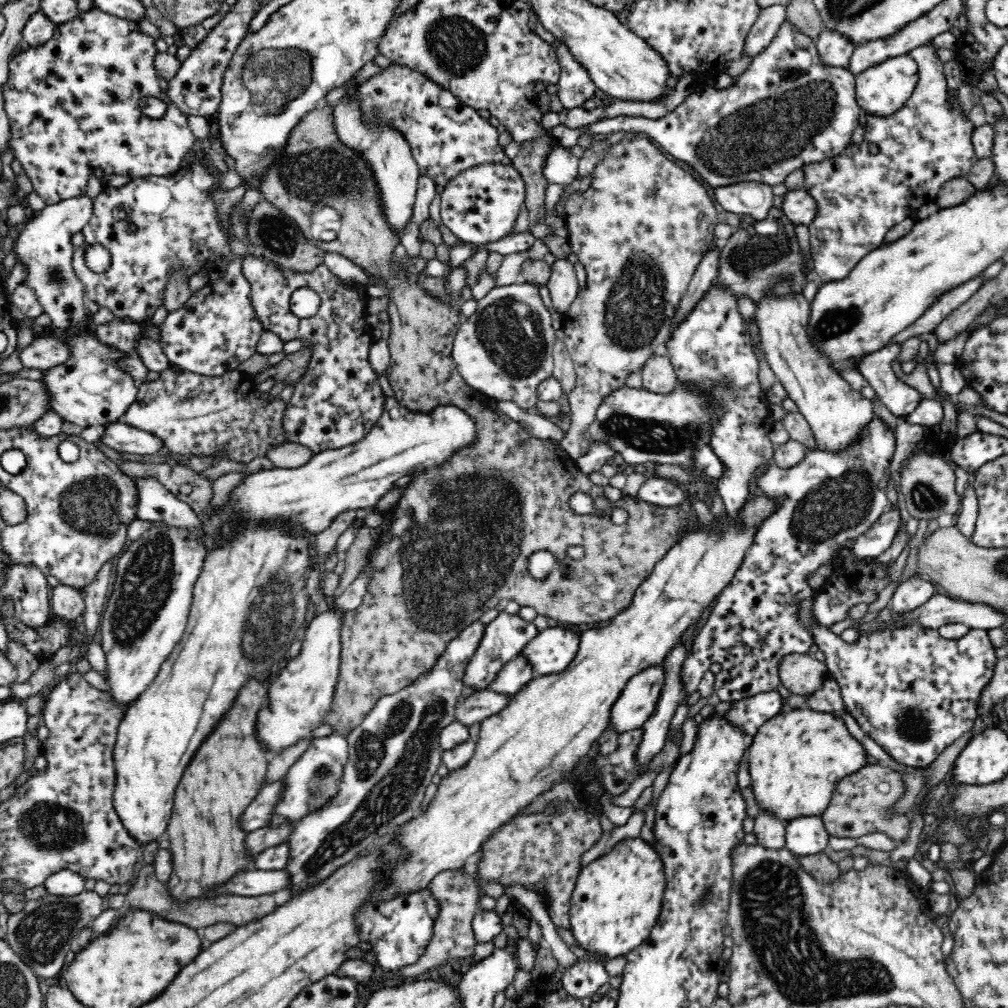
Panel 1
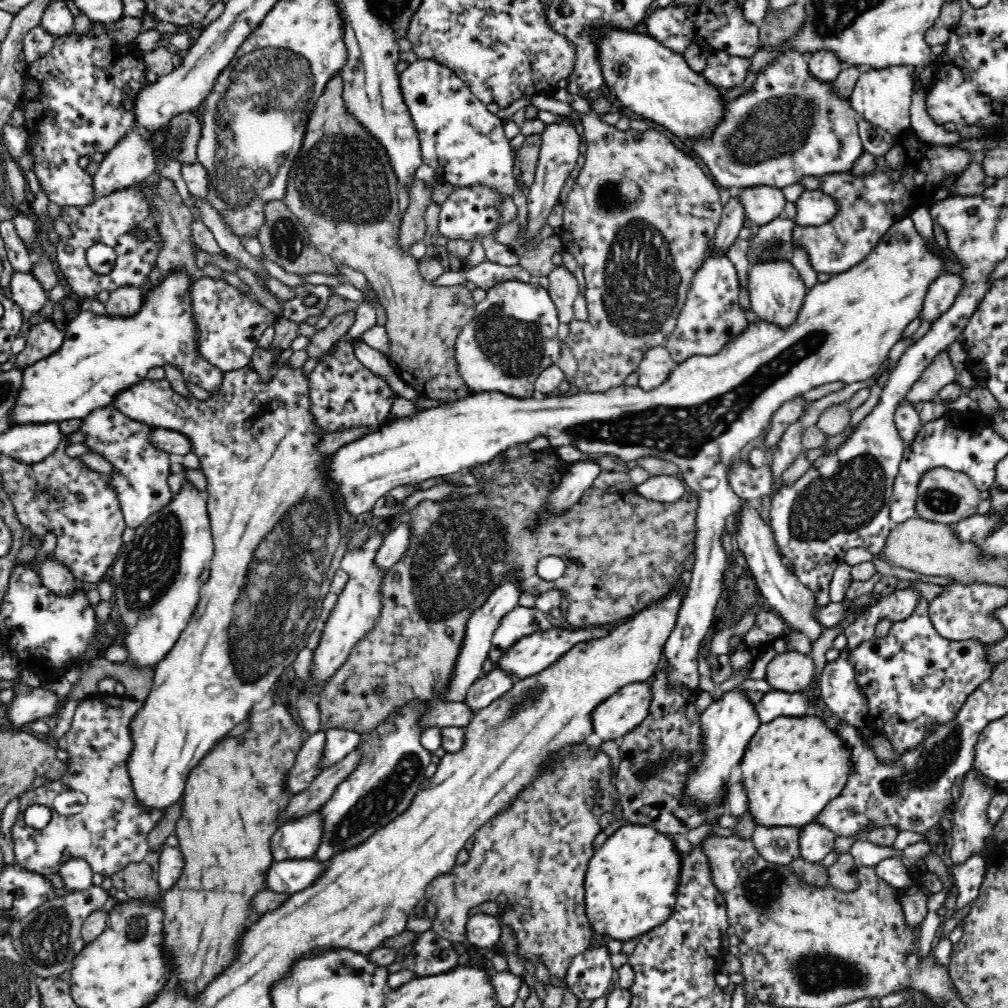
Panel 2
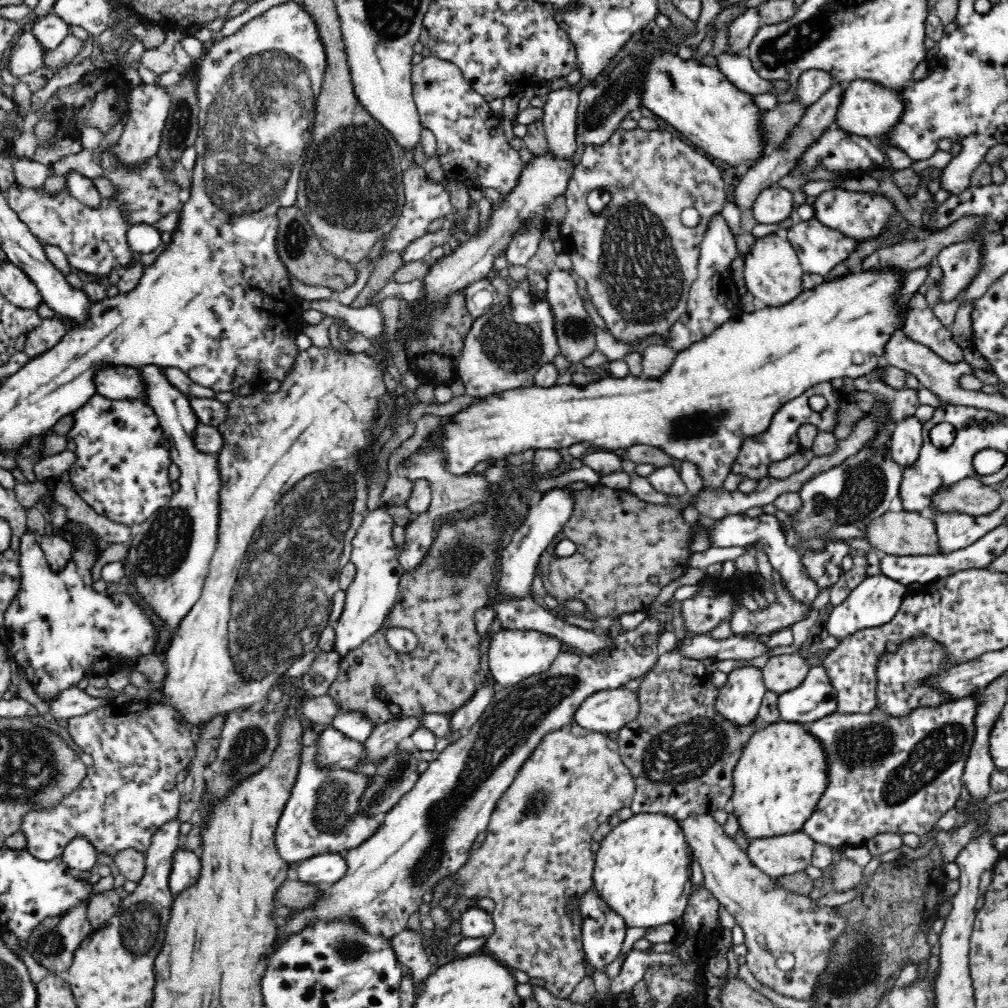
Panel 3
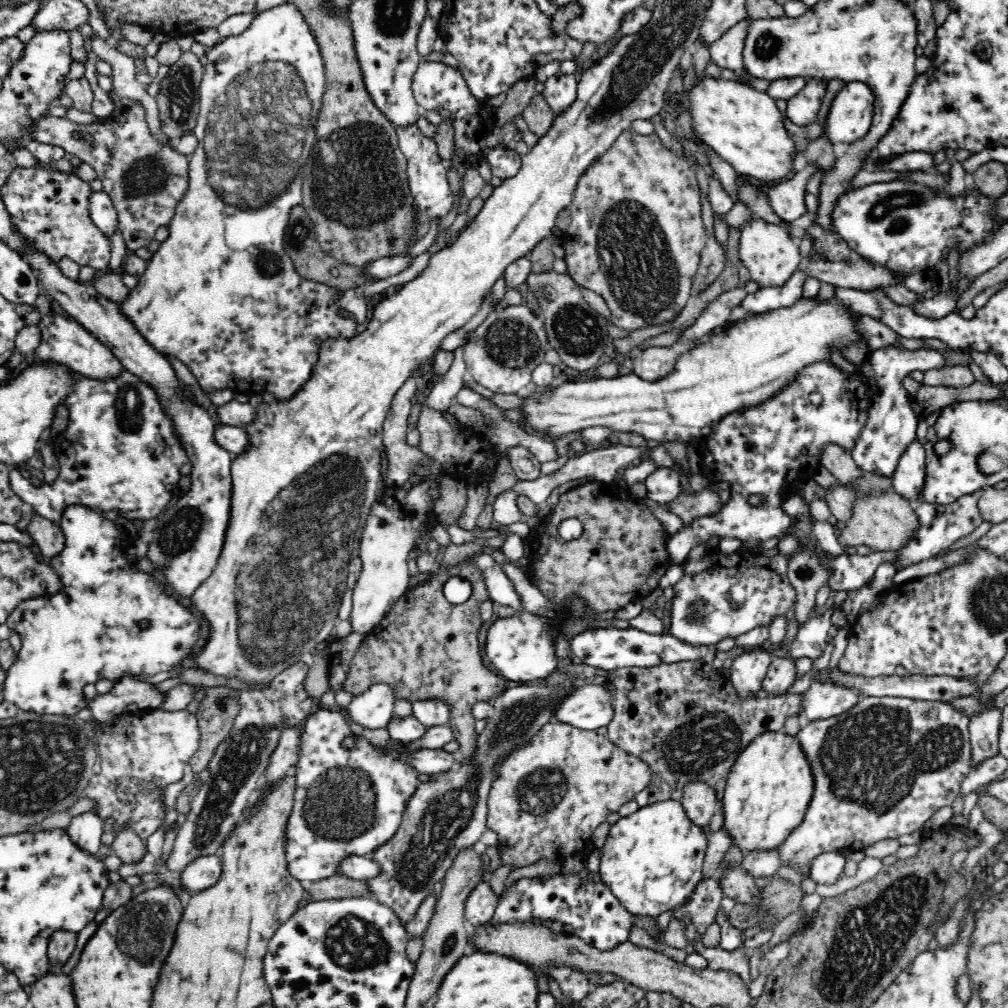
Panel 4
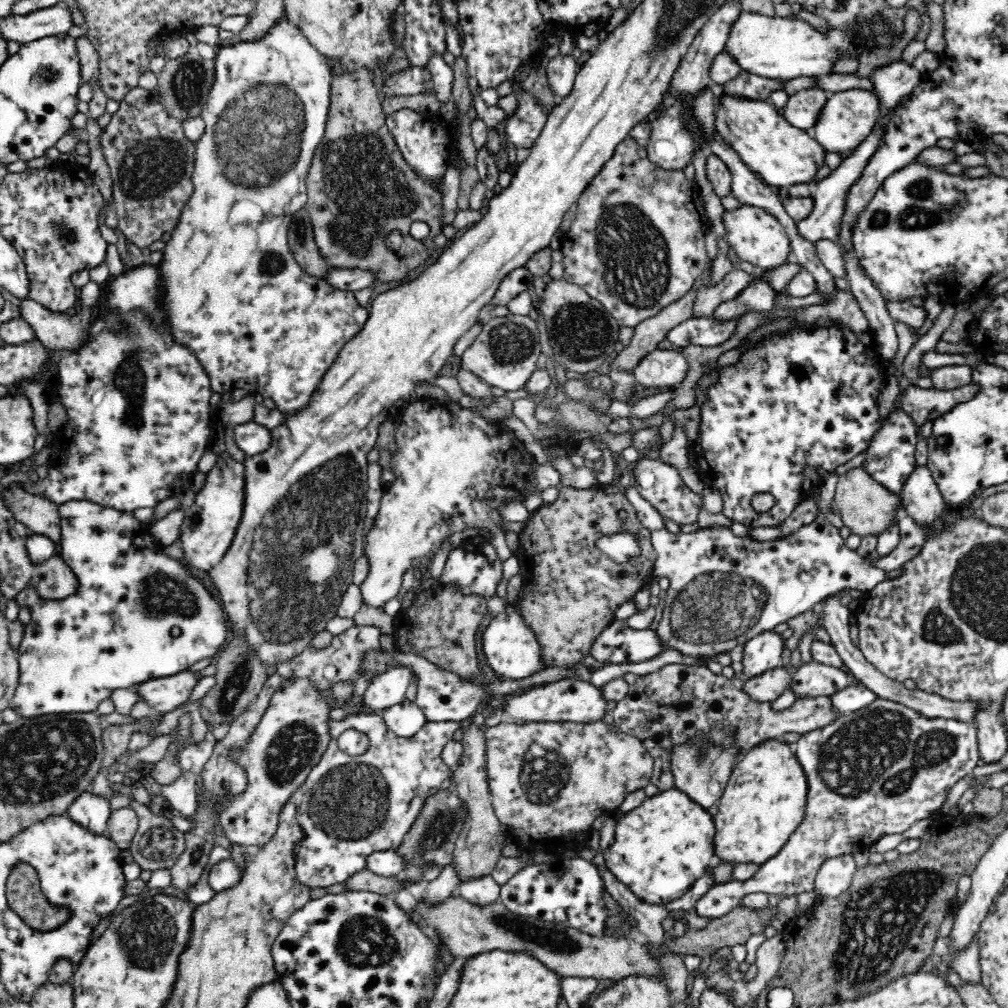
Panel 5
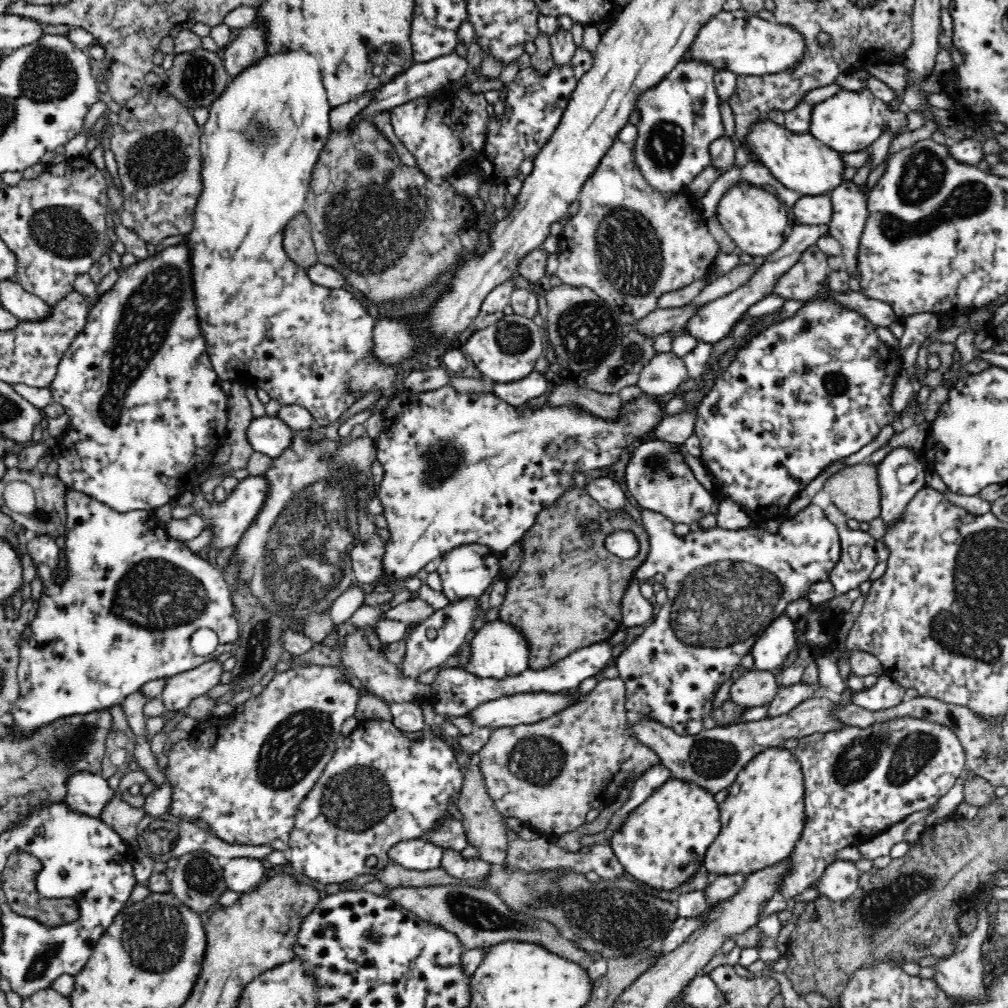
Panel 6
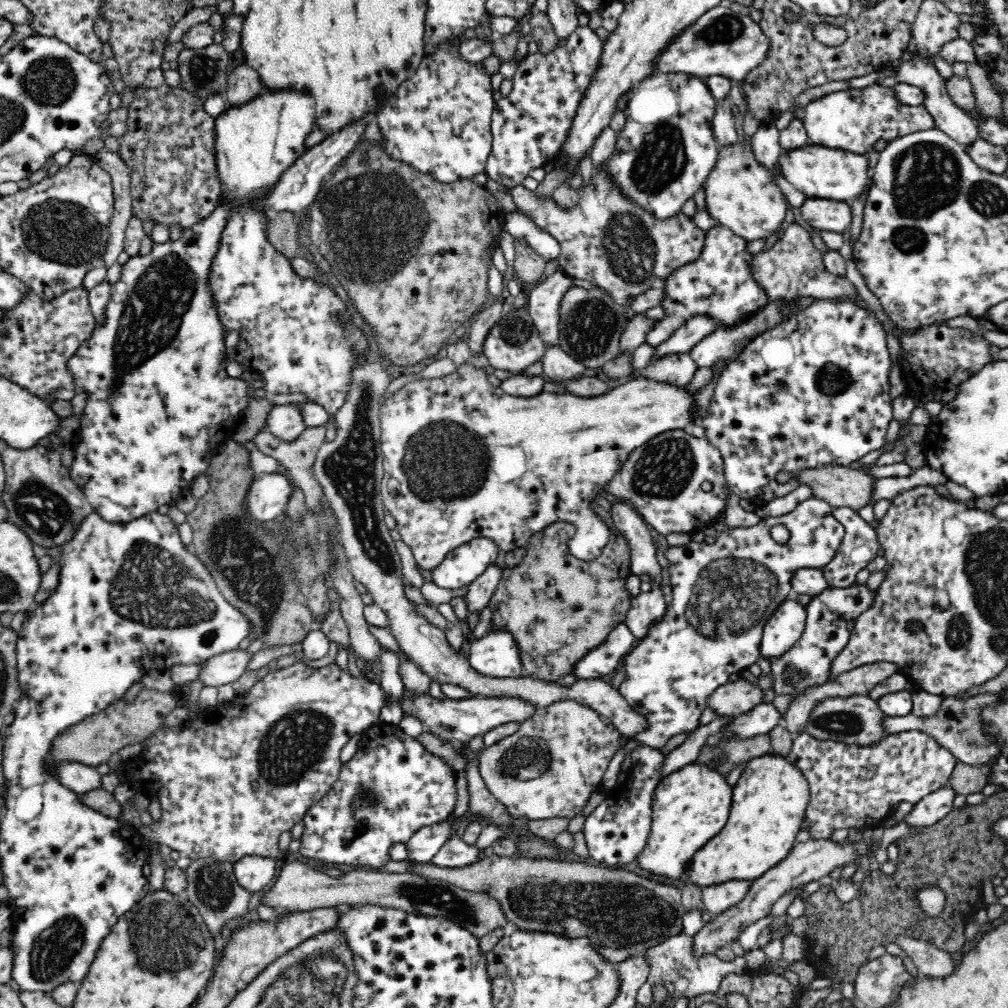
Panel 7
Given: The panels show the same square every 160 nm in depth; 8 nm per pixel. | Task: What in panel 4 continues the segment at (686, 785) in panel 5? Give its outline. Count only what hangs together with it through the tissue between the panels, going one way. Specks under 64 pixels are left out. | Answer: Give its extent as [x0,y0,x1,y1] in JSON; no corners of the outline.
[681,782,719,838]

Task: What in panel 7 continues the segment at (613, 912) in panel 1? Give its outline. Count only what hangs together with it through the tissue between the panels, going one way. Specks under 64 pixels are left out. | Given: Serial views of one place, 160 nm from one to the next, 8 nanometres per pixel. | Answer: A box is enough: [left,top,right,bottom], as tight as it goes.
[636,764,732,880]

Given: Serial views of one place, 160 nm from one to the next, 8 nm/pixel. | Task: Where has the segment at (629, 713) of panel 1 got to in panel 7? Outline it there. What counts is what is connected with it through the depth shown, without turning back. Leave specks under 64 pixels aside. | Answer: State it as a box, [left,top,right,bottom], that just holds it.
[401,695,537,742]

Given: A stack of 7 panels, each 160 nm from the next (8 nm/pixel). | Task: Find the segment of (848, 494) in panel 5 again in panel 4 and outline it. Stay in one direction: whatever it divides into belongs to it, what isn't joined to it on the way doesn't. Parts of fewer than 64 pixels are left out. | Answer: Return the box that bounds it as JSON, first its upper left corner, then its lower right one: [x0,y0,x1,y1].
[820,443,920,552]

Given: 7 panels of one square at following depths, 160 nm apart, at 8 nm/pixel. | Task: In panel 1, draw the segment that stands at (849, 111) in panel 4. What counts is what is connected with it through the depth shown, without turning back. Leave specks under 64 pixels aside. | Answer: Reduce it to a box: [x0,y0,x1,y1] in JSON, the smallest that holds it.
[855,54,918,116]

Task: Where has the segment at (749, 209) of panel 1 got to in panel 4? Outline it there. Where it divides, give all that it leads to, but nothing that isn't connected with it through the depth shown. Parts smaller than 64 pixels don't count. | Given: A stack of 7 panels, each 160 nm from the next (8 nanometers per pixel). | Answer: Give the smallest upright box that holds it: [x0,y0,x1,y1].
[766,164,817,222]

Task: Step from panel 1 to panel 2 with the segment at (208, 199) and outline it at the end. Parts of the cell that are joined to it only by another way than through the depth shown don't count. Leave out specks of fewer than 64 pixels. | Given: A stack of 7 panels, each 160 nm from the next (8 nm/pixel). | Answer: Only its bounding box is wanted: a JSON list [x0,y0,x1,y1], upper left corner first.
[53,183,163,299]

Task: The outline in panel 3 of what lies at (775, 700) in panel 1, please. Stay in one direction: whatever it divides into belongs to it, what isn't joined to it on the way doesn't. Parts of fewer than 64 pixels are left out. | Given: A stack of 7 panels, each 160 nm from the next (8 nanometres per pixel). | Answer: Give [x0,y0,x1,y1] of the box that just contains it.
[776,665,836,723]

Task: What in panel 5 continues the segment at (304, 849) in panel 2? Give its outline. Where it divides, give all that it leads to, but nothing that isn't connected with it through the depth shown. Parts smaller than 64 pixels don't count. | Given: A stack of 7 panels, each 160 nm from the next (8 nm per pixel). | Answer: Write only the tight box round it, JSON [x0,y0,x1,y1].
[293,711,461,888]

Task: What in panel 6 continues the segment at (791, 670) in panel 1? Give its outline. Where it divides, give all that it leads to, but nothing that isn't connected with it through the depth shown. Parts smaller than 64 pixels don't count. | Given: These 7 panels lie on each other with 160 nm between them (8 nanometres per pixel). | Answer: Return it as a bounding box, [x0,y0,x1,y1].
[729,669,779,708]

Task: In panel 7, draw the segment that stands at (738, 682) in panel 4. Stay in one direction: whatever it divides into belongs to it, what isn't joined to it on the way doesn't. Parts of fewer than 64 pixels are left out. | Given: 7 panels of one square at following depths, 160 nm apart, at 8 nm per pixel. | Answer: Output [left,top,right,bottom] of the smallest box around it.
[761,597,806,659]

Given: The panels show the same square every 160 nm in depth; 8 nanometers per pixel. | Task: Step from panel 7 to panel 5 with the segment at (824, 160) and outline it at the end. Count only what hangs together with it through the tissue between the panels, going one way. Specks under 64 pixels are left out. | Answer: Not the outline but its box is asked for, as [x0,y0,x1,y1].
[714,92,826,188]

